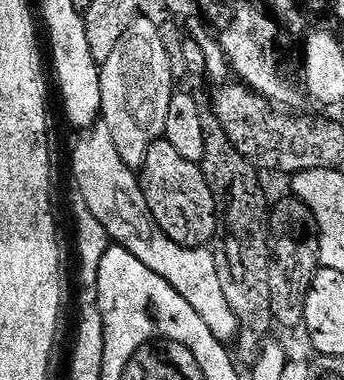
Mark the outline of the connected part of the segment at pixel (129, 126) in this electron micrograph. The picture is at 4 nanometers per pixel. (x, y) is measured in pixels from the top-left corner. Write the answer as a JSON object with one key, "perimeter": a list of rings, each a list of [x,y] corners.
{"perimeter":[[[136,17],[133,24],[117,40],[117,48],[113,48],[109,60],[101,64],[101,115],[102,125],[109,128],[109,136],[113,136],[113,144],[117,144],[117,152],[121,152],[121,160],[132,168],[142,167],[145,156],[153,143],[160,141],[166,132],[166,117],[169,113],[169,104],[173,95],[171,88],[171,73],[173,67],[169,56],[165,52],[165,44],[159,35],[159,27],[148,18]]]}

